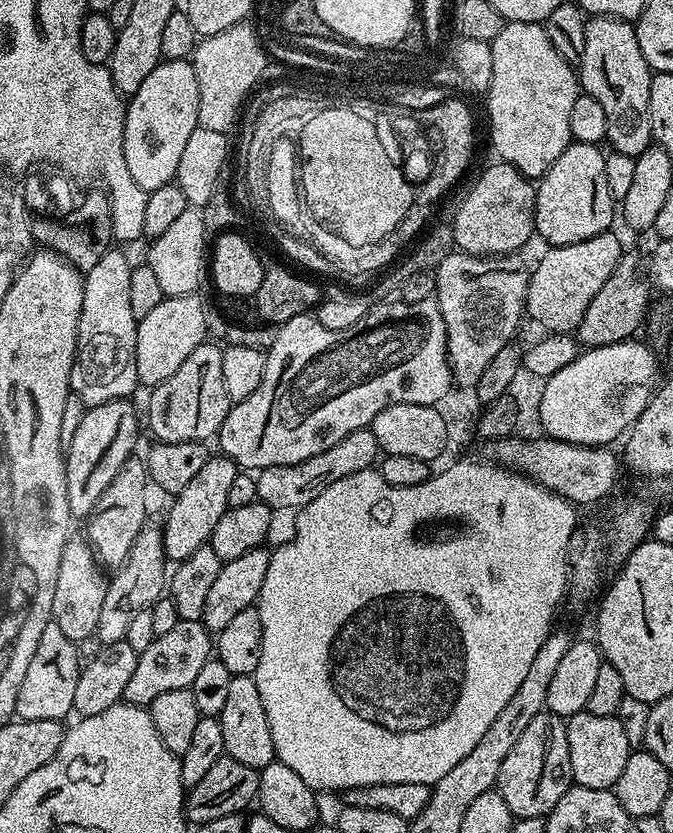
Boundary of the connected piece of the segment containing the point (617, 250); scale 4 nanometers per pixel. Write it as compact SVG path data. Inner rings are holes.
M609 230L594 238L573 244L558 244L547 249L548 253L536 264L528 276L528 289L524 295L527 319L541 324L548 334L572 334L586 314L586 306L594 302L594 294L606 286L625 255L615 231Z

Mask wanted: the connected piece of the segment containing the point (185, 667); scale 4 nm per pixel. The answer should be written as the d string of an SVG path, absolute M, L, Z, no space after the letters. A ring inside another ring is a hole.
M179 619L172 630L155 637L155 640L150 642L150 646L147 646L146 650L140 653L138 666L134 666L134 675L132 675L130 682L127 683L124 690L123 703L135 704L137 706L150 706L154 702L154 698L158 698L158 694L166 694L170 690L191 688L194 677L198 675L198 670L202 670L202 666L213 655L213 652L213 639L210 637L203 623L195 620Z

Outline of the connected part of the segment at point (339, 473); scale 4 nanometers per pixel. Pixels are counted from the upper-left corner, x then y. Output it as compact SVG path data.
M371 427L359 428L346 434L334 446L322 450L322 454L314 454L314 458L306 458L297 464L259 469L256 476L257 501L268 505L273 510L279 510L279 508L302 509L311 500L318 498L318 494L322 494L322 490L326 490L326 486L334 486L334 482L346 478L346 474L358 474L358 470L373 467L377 456L376 439Z

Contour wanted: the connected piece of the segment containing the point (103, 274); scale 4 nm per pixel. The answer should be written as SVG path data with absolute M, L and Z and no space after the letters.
M105 250L98 258L94 270L84 277L84 297L82 314L78 322L76 335L76 364L72 367L71 391L84 400L88 408L105 404L111 400L128 400L131 392L138 388L138 370L136 369L136 320L130 310L129 287L133 265L120 252Z

